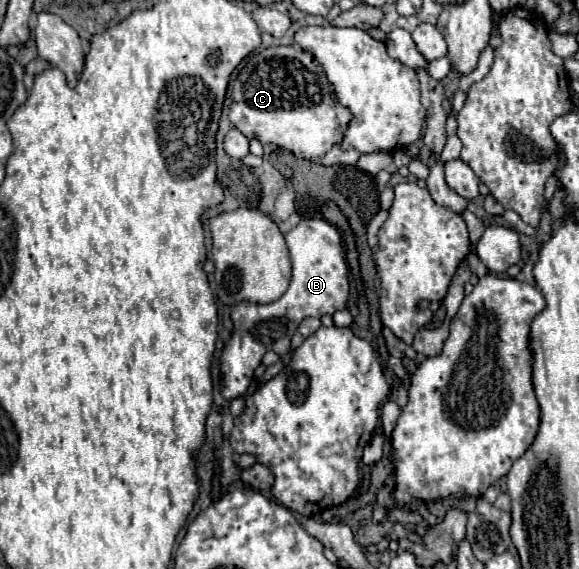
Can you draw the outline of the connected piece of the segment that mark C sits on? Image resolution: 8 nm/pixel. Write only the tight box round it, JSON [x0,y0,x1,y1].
[230,47,352,161]

